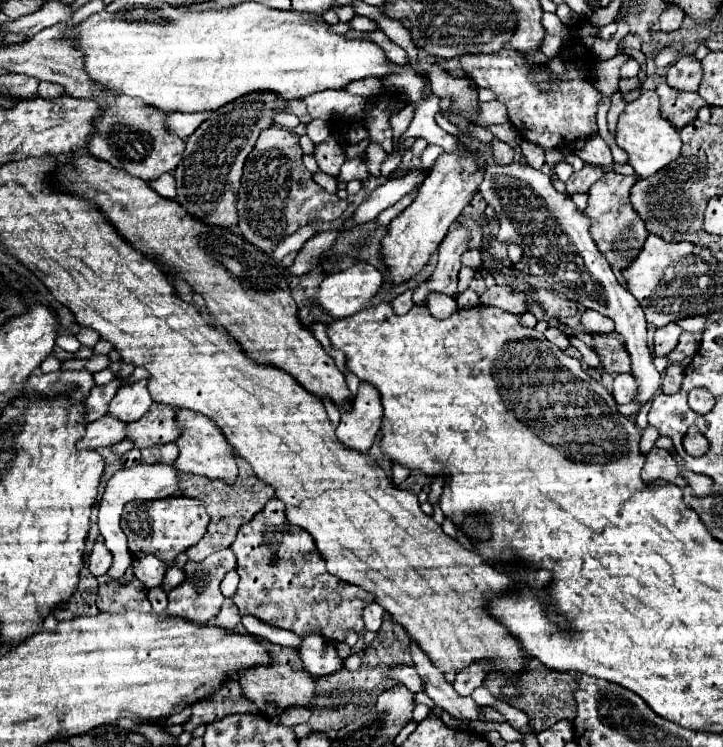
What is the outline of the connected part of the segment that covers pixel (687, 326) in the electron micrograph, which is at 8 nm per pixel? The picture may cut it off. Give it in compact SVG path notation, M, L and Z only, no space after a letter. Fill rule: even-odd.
M688 317L688 319L682 319L678 321L678 325L684 329L684 331L690 331L690 333L696 333L696 331L704 331L704 317Z

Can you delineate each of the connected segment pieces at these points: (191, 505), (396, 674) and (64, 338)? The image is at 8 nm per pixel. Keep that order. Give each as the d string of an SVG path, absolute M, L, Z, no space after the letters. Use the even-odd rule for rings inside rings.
M174 495L154 501L130 501L122 511L122 531L128 537L128 549L134 557L156 555L160 561L172 563L180 553L198 543L208 527L208 513L198 499Z
M392 665L392 667L386 669L386 675L396 679L400 685L406 685L406 689L410 689L412 693L424 691L422 679L418 677L418 673L412 665Z
M70 333L58 335L56 345L58 345L58 347L62 347L64 351L70 351L70 353L76 353L76 351L80 349L80 341L78 341L74 335L70 335Z

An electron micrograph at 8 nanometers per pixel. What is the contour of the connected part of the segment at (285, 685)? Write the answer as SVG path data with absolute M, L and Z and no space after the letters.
M260 639L270 653L270 665L254 665L254 669L244 669L242 673L238 673L238 683L242 689L242 695L250 701L256 703L256 707L268 715L268 717L276 717L278 713L282 713L284 709L292 707L292 705L304 705L310 707L312 699L316 695L316 685L314 679L302 669L302 661L298 657L298 651L292 647L280 647L274 645L266 639Z

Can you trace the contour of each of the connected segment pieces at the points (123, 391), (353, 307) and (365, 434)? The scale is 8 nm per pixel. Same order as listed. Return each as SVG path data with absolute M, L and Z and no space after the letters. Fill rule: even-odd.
M142 379L136 381L134 385L118 389L118 393L112 397L108 405L108 415L118 417L124 423L130 423L130 421L138 421L138 417L142 417L150 409L150 405L152 405L152 397L148 393L146 379Z
M356 263L346 271L326 275L316 295L316 301L330 317L342 319L372 303L382 285L384 277L374 265Z
M360 383L352 405L342 413L336 437L344 447L350 447L358 453L366 453L378 435L380 419L382 405L378 391L368 383Z

